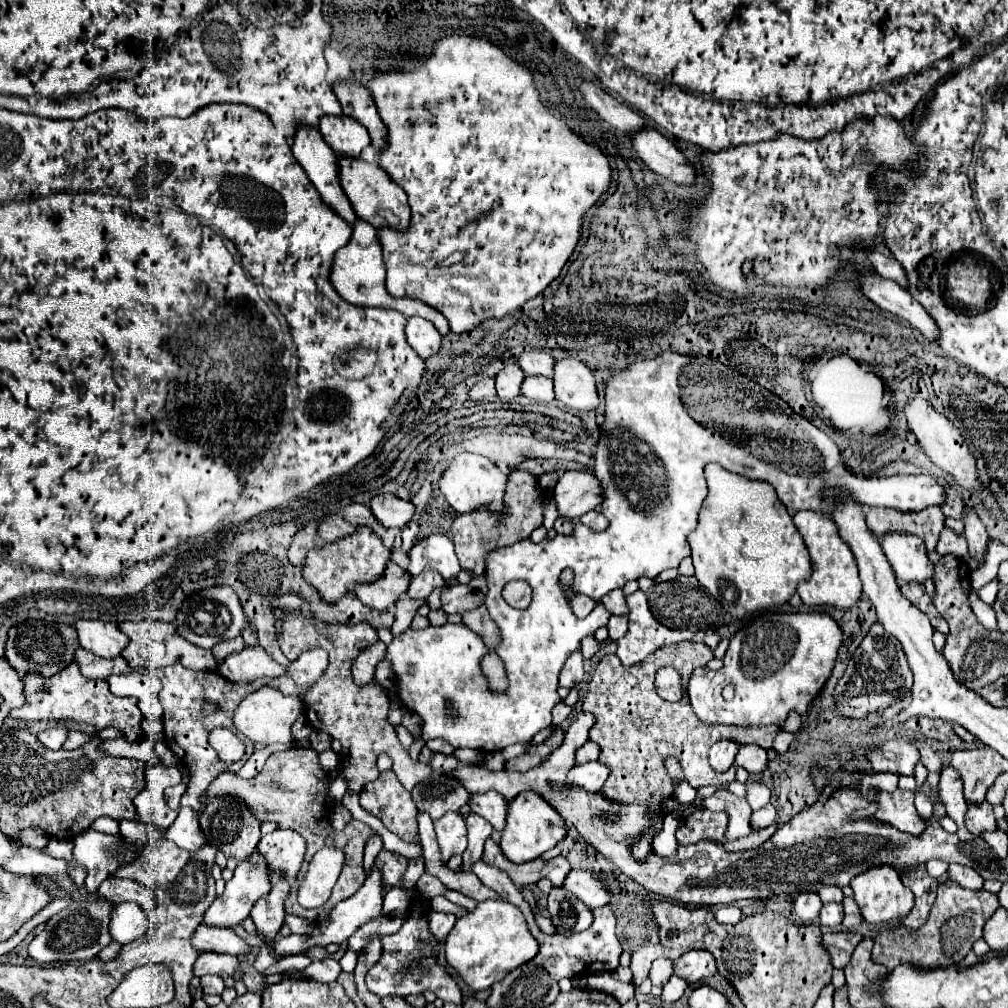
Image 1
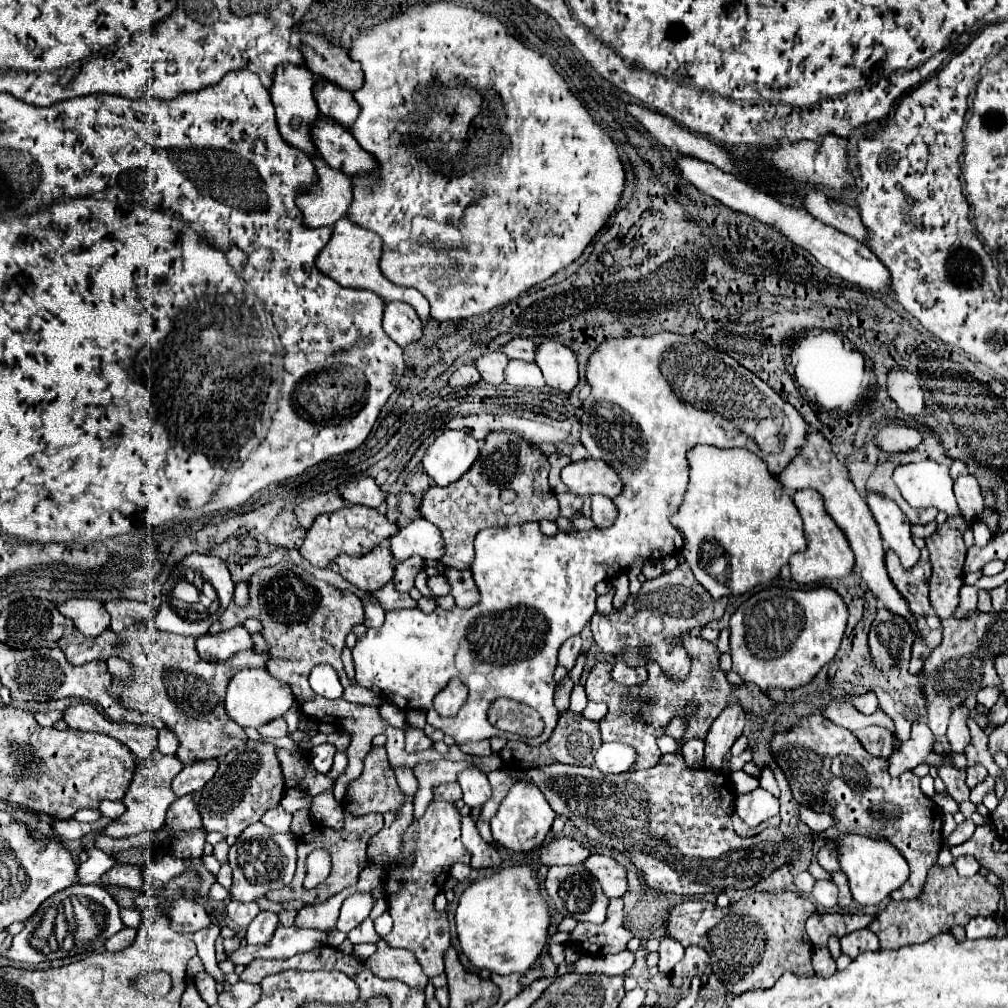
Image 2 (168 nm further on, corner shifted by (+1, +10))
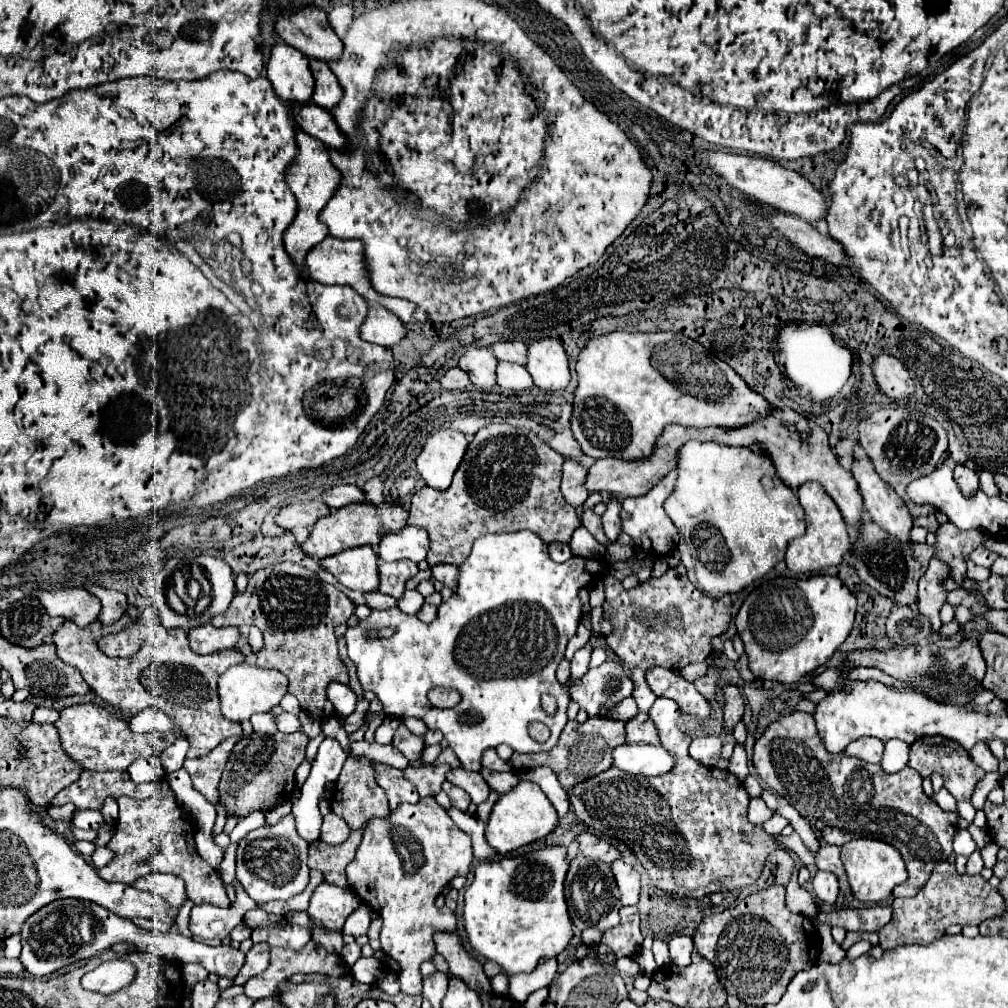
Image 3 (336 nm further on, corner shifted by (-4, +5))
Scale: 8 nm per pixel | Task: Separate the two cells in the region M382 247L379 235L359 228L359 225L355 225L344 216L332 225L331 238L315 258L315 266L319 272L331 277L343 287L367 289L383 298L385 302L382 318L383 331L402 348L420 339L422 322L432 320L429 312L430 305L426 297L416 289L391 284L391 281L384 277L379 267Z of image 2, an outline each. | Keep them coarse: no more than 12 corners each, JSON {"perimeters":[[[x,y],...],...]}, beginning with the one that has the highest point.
{"perimeters":[[[344,216],[315,258],[343,287],[411,306],[432,320],[426,297],[391,284],[379,263],[379,235]],[[384,305],[382,327],[399,347],[420,339],[422,321],[411,306]]]}

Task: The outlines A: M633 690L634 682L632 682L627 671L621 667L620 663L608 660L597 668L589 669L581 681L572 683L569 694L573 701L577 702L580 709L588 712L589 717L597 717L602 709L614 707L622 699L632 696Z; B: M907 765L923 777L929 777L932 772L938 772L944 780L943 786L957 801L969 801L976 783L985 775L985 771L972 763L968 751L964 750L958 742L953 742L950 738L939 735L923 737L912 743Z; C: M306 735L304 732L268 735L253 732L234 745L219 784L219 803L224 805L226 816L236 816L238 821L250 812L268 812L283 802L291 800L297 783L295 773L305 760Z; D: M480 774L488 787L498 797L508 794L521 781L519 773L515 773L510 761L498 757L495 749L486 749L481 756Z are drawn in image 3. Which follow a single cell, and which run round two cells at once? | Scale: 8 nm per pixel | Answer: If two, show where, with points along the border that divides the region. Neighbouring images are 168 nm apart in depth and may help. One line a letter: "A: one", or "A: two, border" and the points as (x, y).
A: one
B: one
C: one
D: two, border (481, 768), (497, 771), (513, 771)

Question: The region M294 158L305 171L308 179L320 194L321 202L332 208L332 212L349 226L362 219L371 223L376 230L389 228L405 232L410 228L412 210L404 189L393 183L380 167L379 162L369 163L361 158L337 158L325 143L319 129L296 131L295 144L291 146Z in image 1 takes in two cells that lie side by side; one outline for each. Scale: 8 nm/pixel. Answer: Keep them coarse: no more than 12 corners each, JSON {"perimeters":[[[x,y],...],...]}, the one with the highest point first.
{"perimeters":[[[319,129],[296,131],[291,149],[321,202],[347,225],[354,212],[337,155]],[[337,158],[359,219],[405,232],[412,210],[379,162]]]}

